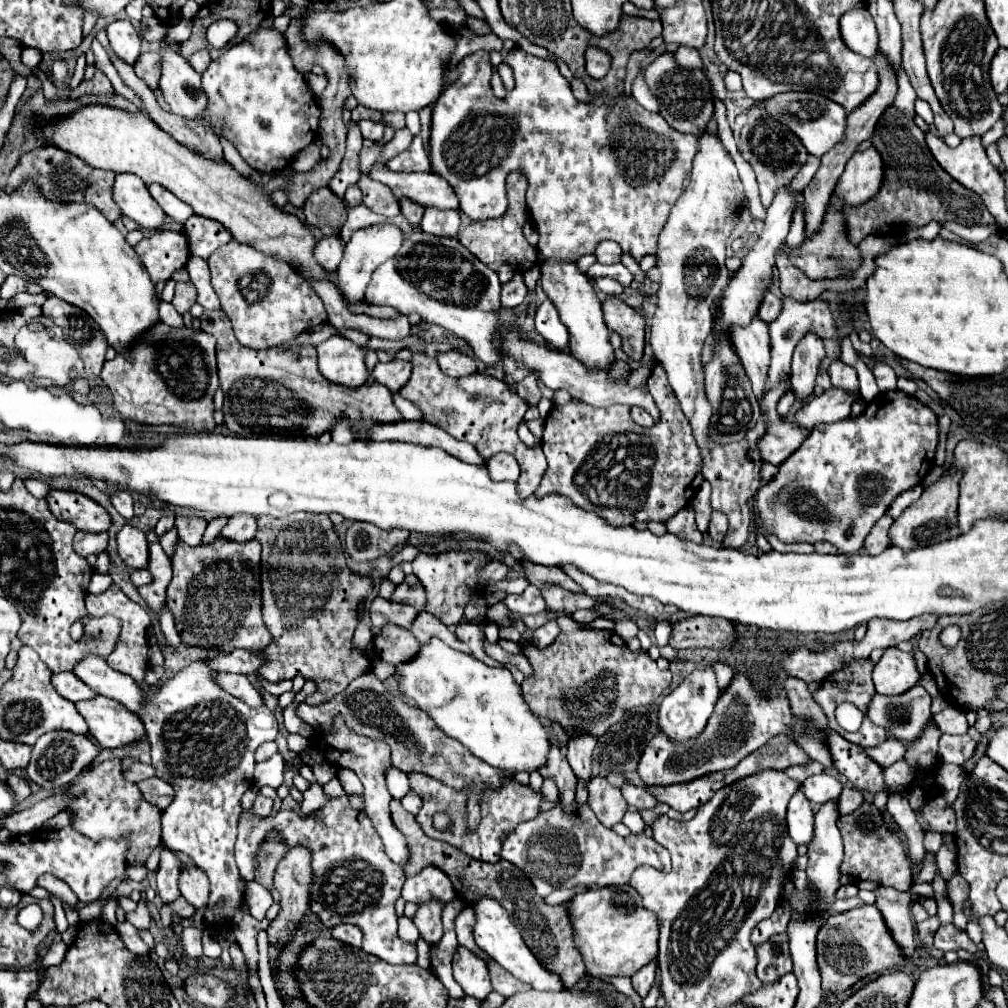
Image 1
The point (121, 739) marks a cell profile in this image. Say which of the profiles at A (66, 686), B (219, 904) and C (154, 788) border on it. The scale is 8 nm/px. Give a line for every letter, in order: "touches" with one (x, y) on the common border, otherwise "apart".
A: touches (87, 699)
B: touches (126, 711)
C: apart

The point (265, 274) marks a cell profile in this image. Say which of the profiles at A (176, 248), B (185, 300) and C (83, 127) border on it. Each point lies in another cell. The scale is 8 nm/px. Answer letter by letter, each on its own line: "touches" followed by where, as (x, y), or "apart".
A: apart
B: apart
C: touches (262, 252)

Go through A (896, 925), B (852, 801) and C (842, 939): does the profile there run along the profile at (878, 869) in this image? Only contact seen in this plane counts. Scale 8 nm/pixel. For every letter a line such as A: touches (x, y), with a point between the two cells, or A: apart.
A: touches (894, 888)
B: touches (854, 810)
C: apart

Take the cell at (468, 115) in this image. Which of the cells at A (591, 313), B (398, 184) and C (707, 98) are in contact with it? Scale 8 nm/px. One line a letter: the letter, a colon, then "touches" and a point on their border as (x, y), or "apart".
A: touches (562, 258)
B: touches (449, 184)
C: touches (675, 128)

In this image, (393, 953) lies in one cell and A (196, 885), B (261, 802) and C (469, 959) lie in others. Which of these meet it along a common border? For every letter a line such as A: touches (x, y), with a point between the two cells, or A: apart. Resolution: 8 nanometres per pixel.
A: apart
B: touches (255, 815)
C: apart

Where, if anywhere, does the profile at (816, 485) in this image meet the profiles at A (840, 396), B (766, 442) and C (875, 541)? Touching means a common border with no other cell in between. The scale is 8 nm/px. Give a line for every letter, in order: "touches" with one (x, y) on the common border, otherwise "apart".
A: touches (830, 422)
B: touches (797, 449)
C: touches (870, 530)

